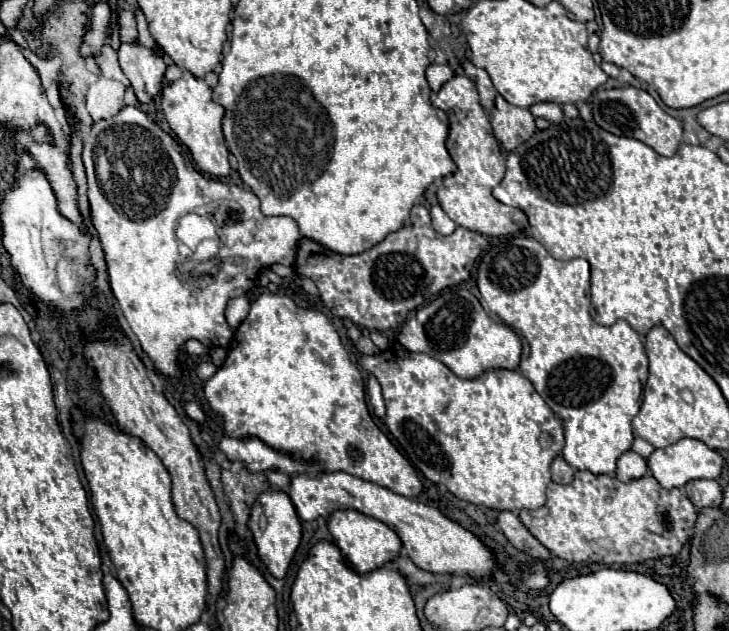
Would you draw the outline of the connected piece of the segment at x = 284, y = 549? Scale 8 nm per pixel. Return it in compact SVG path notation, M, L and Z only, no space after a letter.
M265 490L257 502L251 508L251 518L249 518L249 528L253 532L255 544L257 544L257 554L261 562L269 568L269 572L275 578L283 578L289 562L301 542L301 520L297 516L297 510L289 498L289 494L281 490Z

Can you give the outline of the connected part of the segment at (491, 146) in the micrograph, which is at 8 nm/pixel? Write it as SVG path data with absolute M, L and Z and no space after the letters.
M453 76L433 100L435 108L441 108L449 116L449 140L447 150L457 164L457 172L445 176L437 190L437 200L445 214L467 230L485 236L509 236L517 234L528 225L523 211L501 204L493 198L491 188L495 188L505 174L505 158L501 154L499 142L493 136L491 122L479 104L479 94L475 84L467 76Z

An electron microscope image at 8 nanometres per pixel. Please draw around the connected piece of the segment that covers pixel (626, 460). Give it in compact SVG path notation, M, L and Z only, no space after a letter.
M633 450L625 452L619 460L617 460L617 470L615 470L615 476L617 480L621 482L629 482L629 480L635 480L635 478L641 478L649 472L647 468L647 462L643 456L635 454Z

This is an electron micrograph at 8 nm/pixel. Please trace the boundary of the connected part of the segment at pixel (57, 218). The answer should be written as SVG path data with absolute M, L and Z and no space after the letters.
M19 154L15 178L19 186L7 192L1 202L3 246L11 254L11 266L19 272L25 288L37 294L53 310L65 312L81 308L93 294L97 276L89 258L91 236L81 234L75 224L57 212L57 200L49 180L43 172L35 170L35 162L27 154Z

